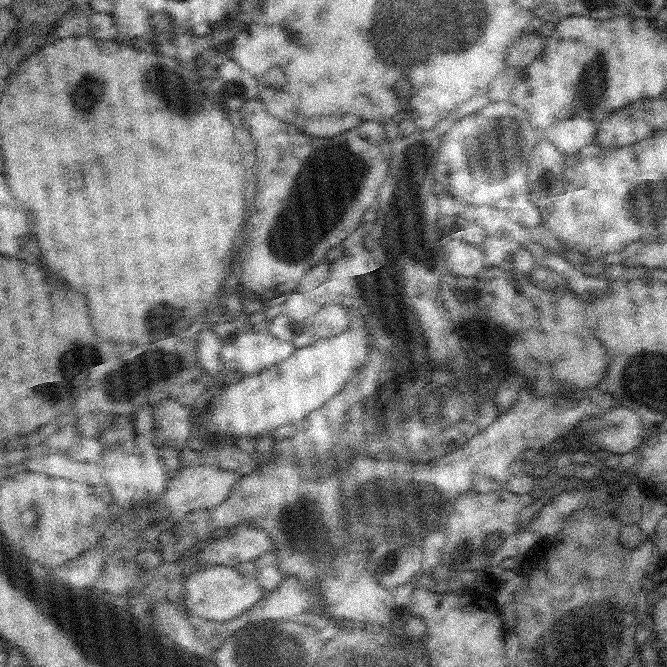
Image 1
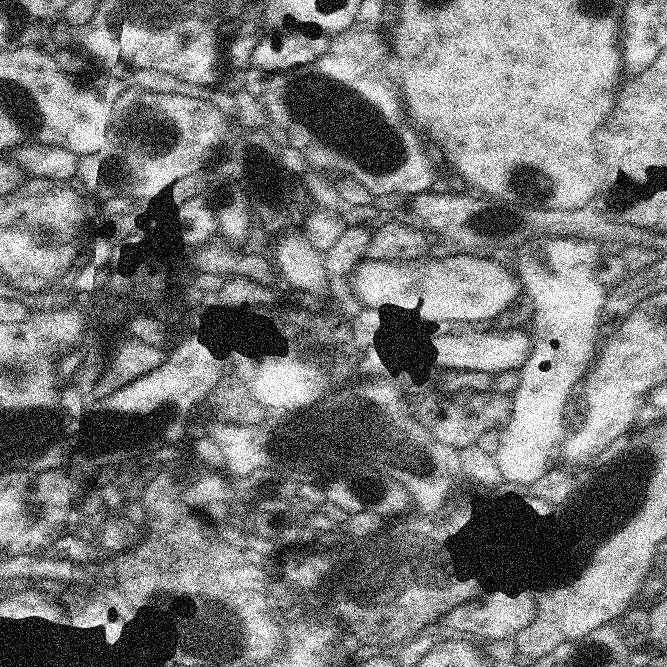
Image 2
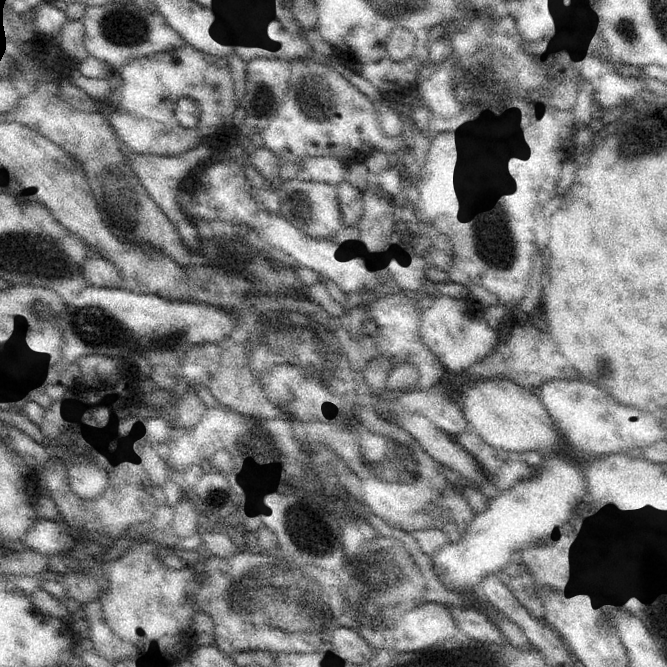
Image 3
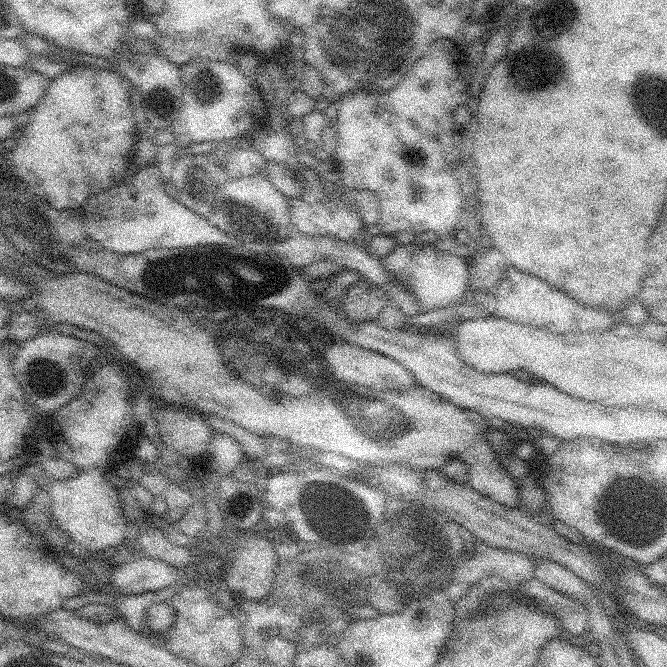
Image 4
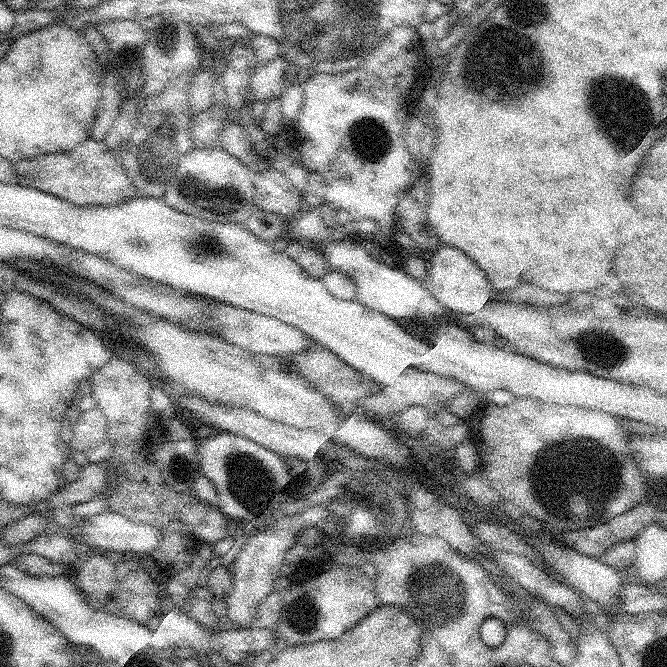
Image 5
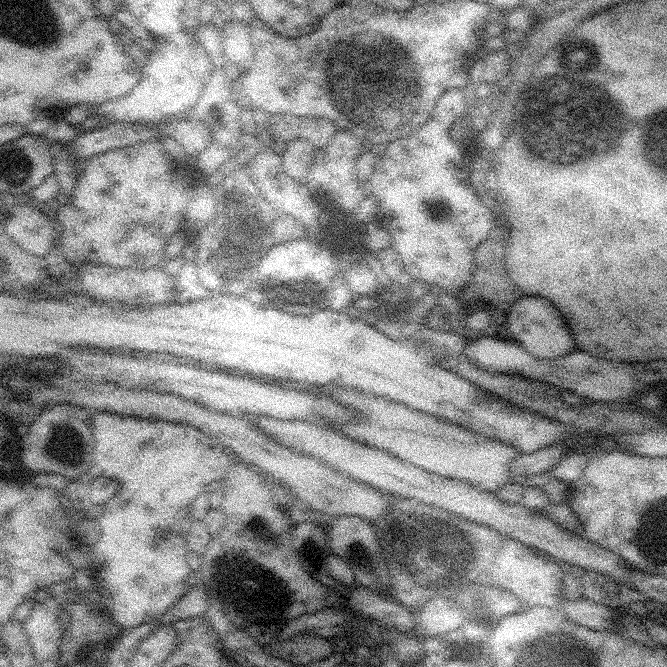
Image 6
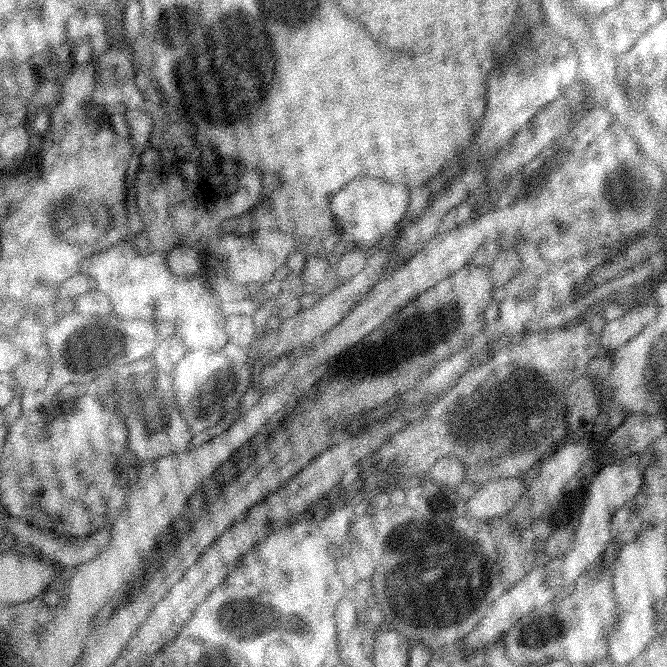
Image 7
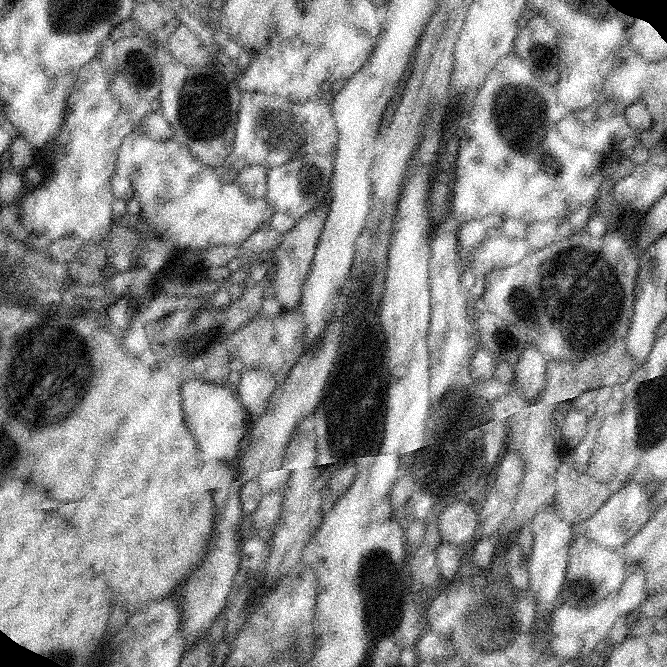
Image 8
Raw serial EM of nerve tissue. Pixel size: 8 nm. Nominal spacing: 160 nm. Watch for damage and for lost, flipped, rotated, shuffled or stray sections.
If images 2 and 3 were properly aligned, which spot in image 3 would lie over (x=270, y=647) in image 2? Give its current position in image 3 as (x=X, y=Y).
(x=131, y=598)

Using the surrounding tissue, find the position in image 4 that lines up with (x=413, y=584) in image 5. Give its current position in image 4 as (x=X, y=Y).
(x=472, y=622)

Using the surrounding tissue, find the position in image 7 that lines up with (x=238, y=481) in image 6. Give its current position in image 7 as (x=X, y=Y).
(x=350, y=533)

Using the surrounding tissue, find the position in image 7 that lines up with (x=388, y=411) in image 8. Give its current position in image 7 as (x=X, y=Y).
(x=437, y=366)

